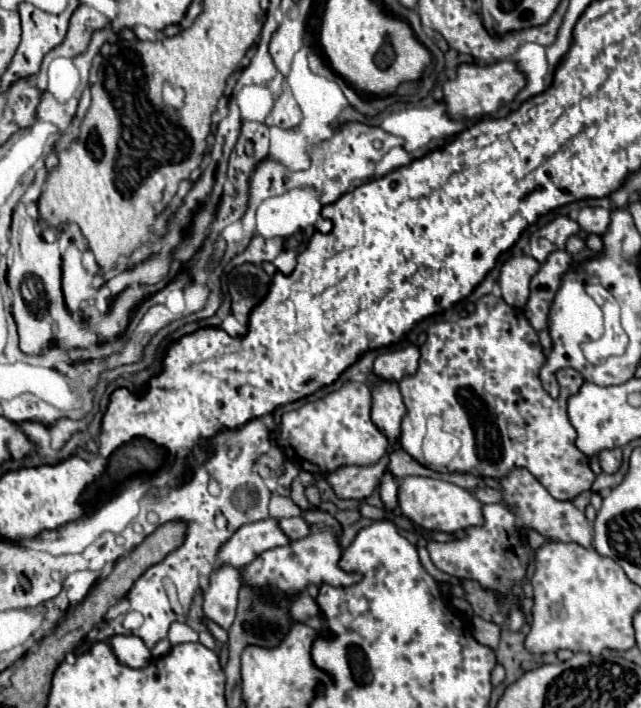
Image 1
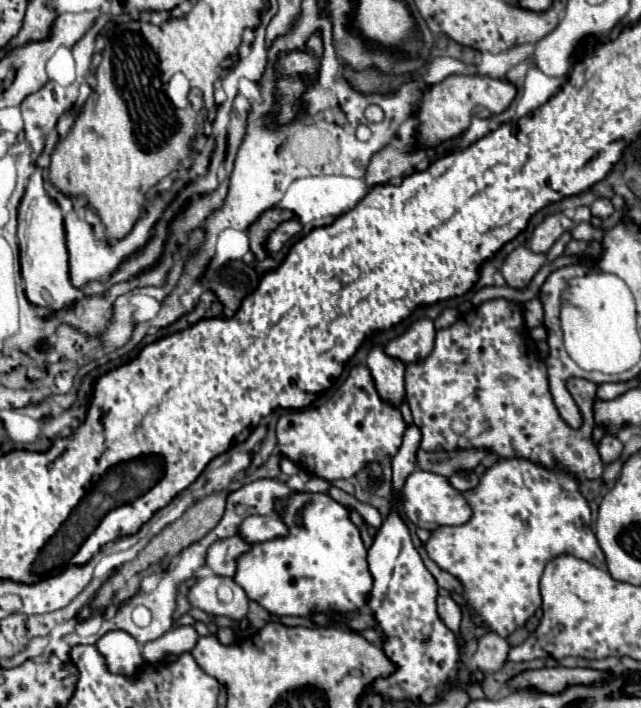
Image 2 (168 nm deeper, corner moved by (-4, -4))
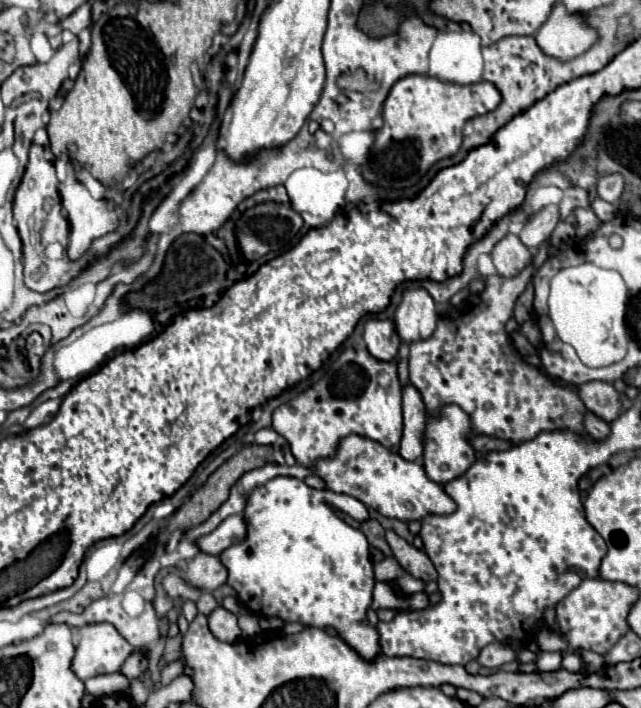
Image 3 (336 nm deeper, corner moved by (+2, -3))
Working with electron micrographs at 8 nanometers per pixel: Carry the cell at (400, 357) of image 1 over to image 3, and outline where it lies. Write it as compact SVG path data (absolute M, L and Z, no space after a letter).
M410 289L394 315L396 333L402 343L428 339L434 333L438 313L432 297L424 289Z

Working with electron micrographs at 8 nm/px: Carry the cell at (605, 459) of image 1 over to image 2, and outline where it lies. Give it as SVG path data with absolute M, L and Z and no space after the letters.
M606 434L606 436L598 442L598 452L600 452L600 458L604 460L604 464L614 462L614 460L620 456L620 452L622 452L622 442L620 442L616 436Z

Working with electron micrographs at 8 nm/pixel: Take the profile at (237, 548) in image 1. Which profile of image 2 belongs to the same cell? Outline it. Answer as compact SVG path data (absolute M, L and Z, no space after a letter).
M230 536L224 540L214 542L210 546L208 556L206 556L206 566L216 574L216 576L228 576L232 578L236 574L236 560L242 552L250 550L250 544L246 544L238 536Z

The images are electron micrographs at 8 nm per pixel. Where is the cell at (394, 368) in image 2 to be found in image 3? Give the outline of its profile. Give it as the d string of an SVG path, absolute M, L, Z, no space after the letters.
M370 319L364 327L364 343L368 353L378 361L394 361L400 339L394 331L394 321Z

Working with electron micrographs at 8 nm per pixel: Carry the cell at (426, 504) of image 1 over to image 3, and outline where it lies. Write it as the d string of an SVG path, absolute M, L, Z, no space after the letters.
M344 437L334 459L320 459L316 463L316 475L322 477L328 489L334 493L352 495L384 517L422 521L426 515L448 515L456 511L456 503L444 493L440 485L426 477L422 465L406 461L398 453L390 453L386 447L366 437Z

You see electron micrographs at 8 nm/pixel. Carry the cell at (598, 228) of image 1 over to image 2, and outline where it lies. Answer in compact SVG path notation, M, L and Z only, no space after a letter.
M598 198L598 200L592 204L592 216L608 218L612 212L614 212L614 206L612 206L612 200L610 200L610 198Z

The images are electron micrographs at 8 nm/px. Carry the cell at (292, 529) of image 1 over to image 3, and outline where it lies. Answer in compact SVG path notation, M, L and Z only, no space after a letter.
M232 515L224 519L212 533L204 535L198 539L200 551L218 555L224 549L228 549L234 543L240 543L248 535L248 523L244 521L242 515Z

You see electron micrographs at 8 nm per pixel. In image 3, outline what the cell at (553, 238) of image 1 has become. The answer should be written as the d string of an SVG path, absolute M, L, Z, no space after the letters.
M548 205L548 207L540 209L526 221L524 229L520 231L520 241L528 249L538 249L552 235L558 221L560 221L560 213L558 213L556 205Z

